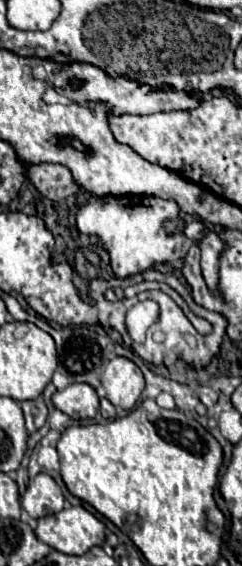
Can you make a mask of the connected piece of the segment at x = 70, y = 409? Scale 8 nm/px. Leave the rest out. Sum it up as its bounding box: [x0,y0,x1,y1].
[53,384,99,420]

